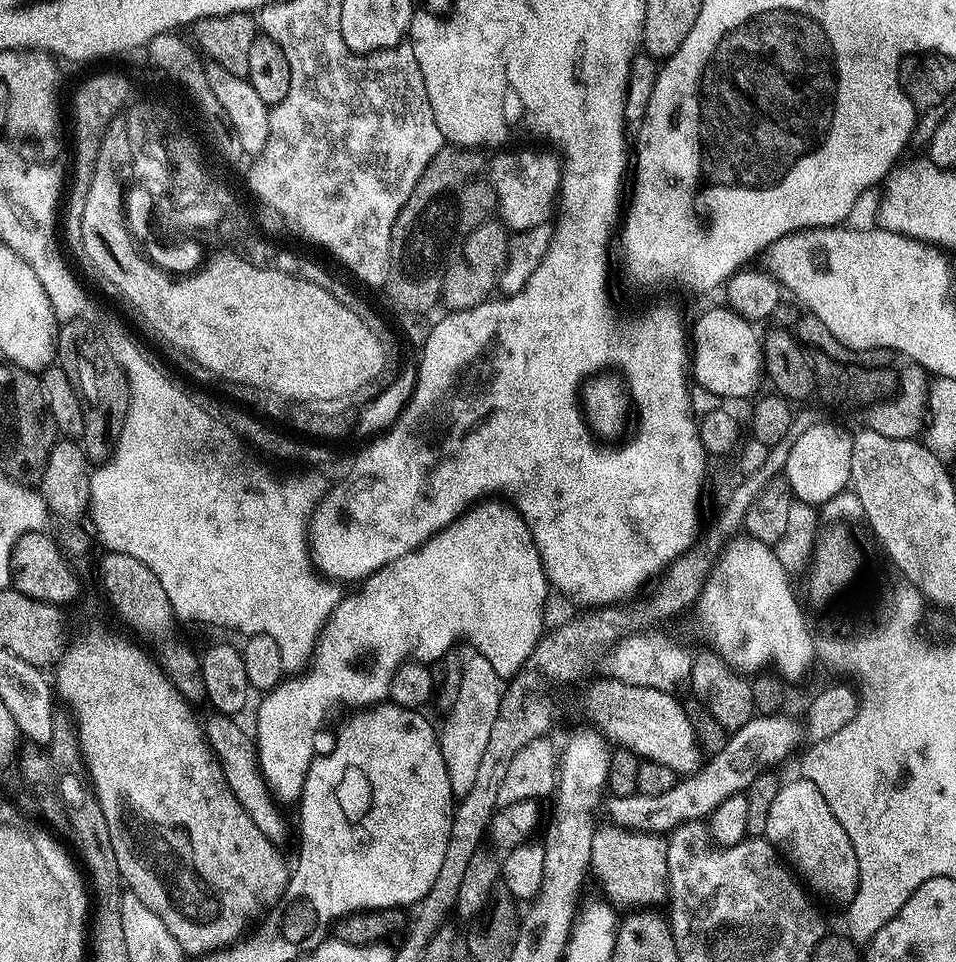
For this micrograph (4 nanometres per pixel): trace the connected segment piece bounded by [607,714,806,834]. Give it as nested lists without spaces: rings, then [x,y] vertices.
[[[777,714],[765,716],[753,715],[746,726],[735,729],[729,735],[726,746],[715,753],[712,760],[703,765],[699,774],[688,774],[677,779],[676,784],[666,794],[657,796],[612,796],[609,799],[607,816],[613,823],[621,824],[624,828],[647,830],[657,834],[667,834],[677,824],[686,820],[703,821],[711,817],[715,808],[722,806],[726,798],[747,790],[754,778],[765,770],[775,769],[803,740],[806,740],[806,728],[792,716]]]

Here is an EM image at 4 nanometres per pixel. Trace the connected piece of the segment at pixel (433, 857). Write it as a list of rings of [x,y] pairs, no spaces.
[[[381,702],[357,711],[353,720],[348,721],[336,740],[336,748],[329,750],[325,756],[317,755],[304,779],[304,788],[300,792],[300,857],[291,869],[288,878],[288,889],[280,900],[292,900],[292,892],[300,894],[300,900],[306,902],[308,908],[316,908],[316,916],[332,916],[326,922],[326,931],[331,933],[334,925],[358,912],[366,912],[377,908],[398,908],[417,904],[434,886],[434,878],[438,878],[438,870],[442,870],[442,858],[446,858],[446,842],[450,838],[454,797],[450,790],[450,778],[446,770],[446,762],[442,758],[440,738],[437,729],[432,729],[430,721],[424,717],[423,711],[414,708],[403,708],[391,702]]]

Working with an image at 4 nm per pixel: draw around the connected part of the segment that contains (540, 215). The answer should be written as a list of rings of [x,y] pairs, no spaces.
[[[555,151],[552,152],[500,152],[496,157],[491,157],[490,175],[492,188],[496,191],[498,216],[513,233],[547,224],[553,219],[552,211],[555,208],[557,211],[558,197],[561,195],[562,160]]]

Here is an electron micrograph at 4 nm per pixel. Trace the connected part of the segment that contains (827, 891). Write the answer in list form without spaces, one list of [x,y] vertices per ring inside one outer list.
[[[806,778],[799,779],[781,783],[767,815],[763,839],[782,854],[817,897],[825,896],[828,900],[837,900],[840,906],[847,906],[858,890],[858,858],[854,846],[850,846],[842,822],[834,818],[834,810],[826,806],[826,798],[822,798],[818,786]]]

